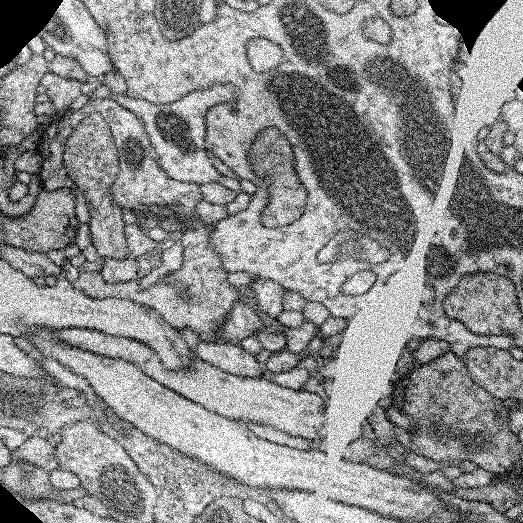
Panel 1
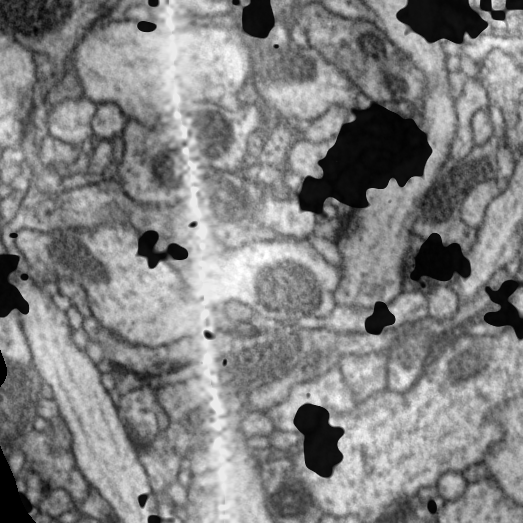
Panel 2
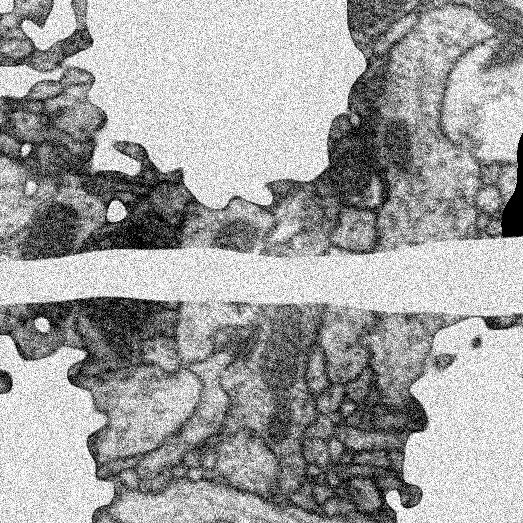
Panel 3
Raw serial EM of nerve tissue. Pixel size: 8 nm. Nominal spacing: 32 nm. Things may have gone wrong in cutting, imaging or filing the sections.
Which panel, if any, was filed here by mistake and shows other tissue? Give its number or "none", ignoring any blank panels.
1

